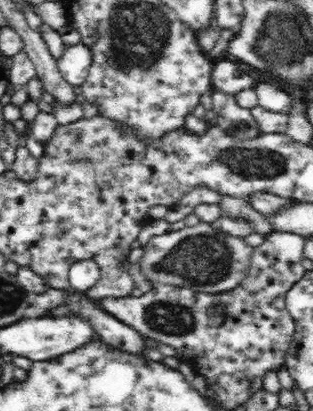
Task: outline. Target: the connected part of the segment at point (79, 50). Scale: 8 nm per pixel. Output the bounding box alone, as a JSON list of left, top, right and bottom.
[57,41,93,86]

